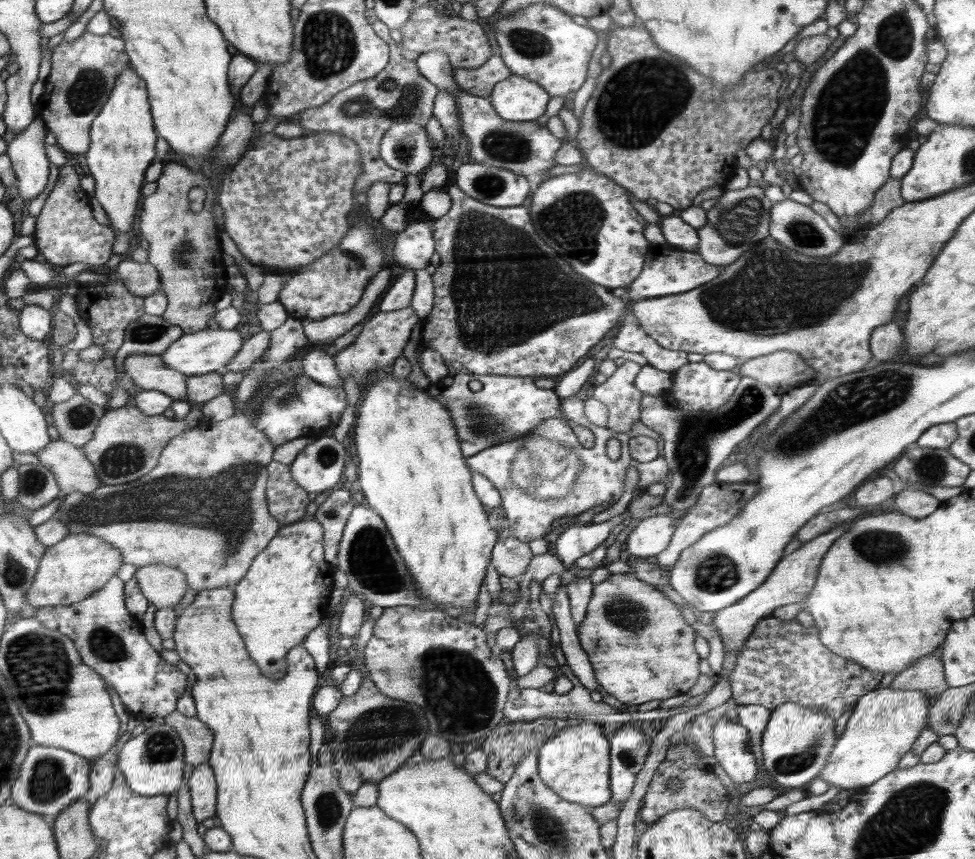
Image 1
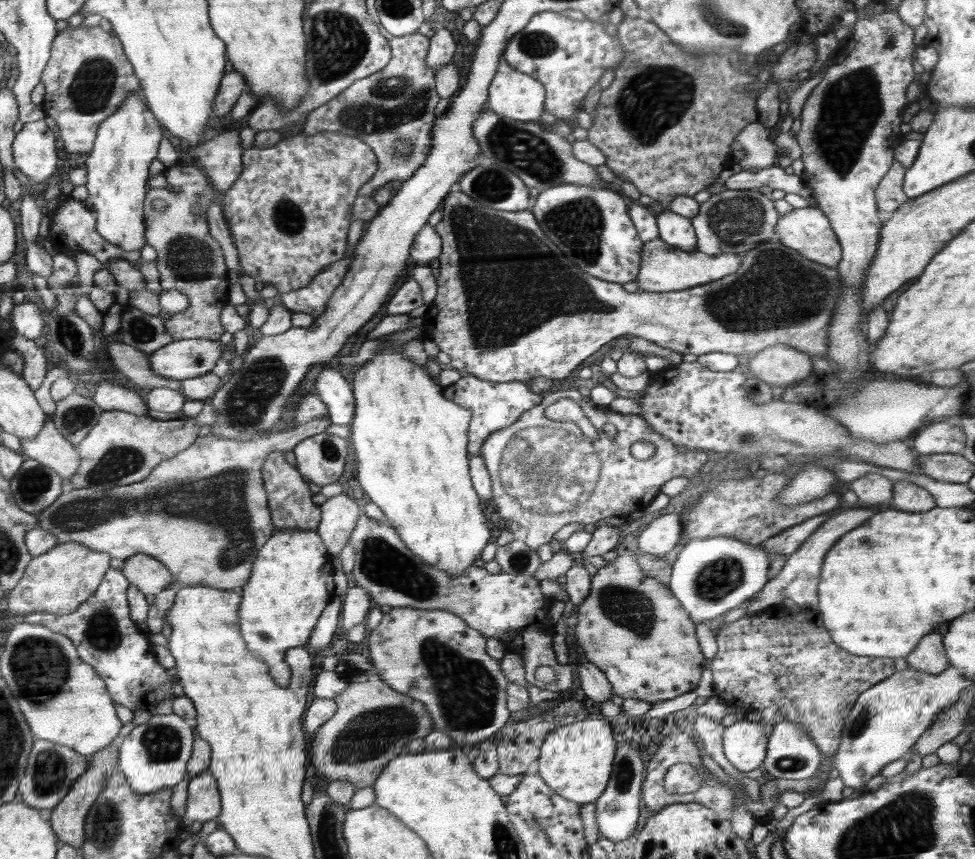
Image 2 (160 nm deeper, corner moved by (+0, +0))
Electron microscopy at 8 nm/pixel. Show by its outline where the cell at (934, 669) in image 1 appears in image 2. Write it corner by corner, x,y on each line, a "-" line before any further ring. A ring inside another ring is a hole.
937,630
923,636
914,650
905,658
908,669
932,674
942,672
950,665
943,645
943,637

